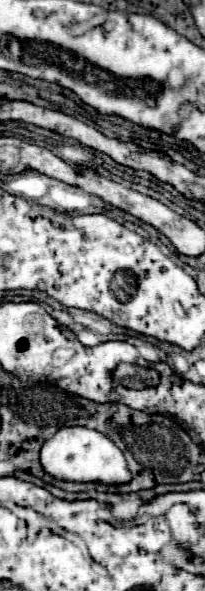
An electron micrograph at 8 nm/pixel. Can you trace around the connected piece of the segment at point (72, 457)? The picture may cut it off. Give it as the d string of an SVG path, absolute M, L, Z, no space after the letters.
M63 427L59 429L49 441L45 441L45 445L41 447L41 465L45 469L45 473L49 473L51 477L59 479L59 481L75 481L75 483L103 483L103 485L123 485L131 481L131 471L127 469L127 461L123 451L103 433L99 431L91 431L87 427Z

